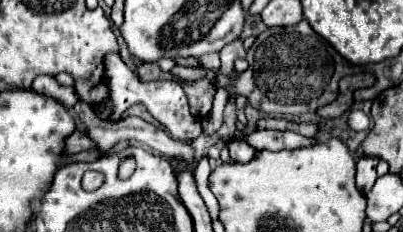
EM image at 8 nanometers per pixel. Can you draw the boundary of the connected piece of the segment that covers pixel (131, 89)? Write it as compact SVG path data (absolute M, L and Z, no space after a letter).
M109 53L105 55L105 71L109 77L109 93L111 93L111 103L113 103L113 115L109 117L109 121L117 121L121 117L123 111L127 111L133 103L145 103L147 111L175 137L181 141L193 141L201 135L203 127L201 123L189 113L189 103L185 97L185 91L181 89L181 85L173 79L169 81L151 81L151 83L143 83L119 57L119 53Z

